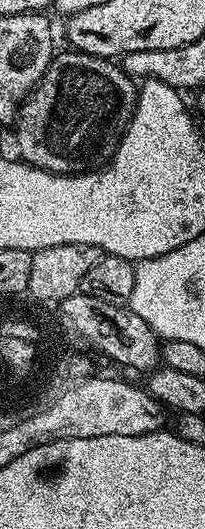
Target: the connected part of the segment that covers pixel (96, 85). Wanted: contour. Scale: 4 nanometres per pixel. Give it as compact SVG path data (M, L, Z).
M73 49L59 50L34 90L18 108L18 151L21 162L50 171L52 175L80 175L109 164L134 116L138 100L135 80L117 62Z

